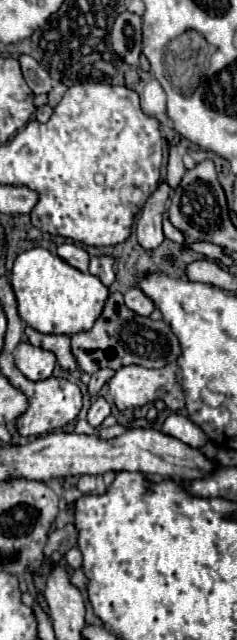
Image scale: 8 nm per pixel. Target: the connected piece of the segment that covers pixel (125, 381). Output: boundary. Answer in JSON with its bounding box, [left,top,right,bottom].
[108,364,186,412]

